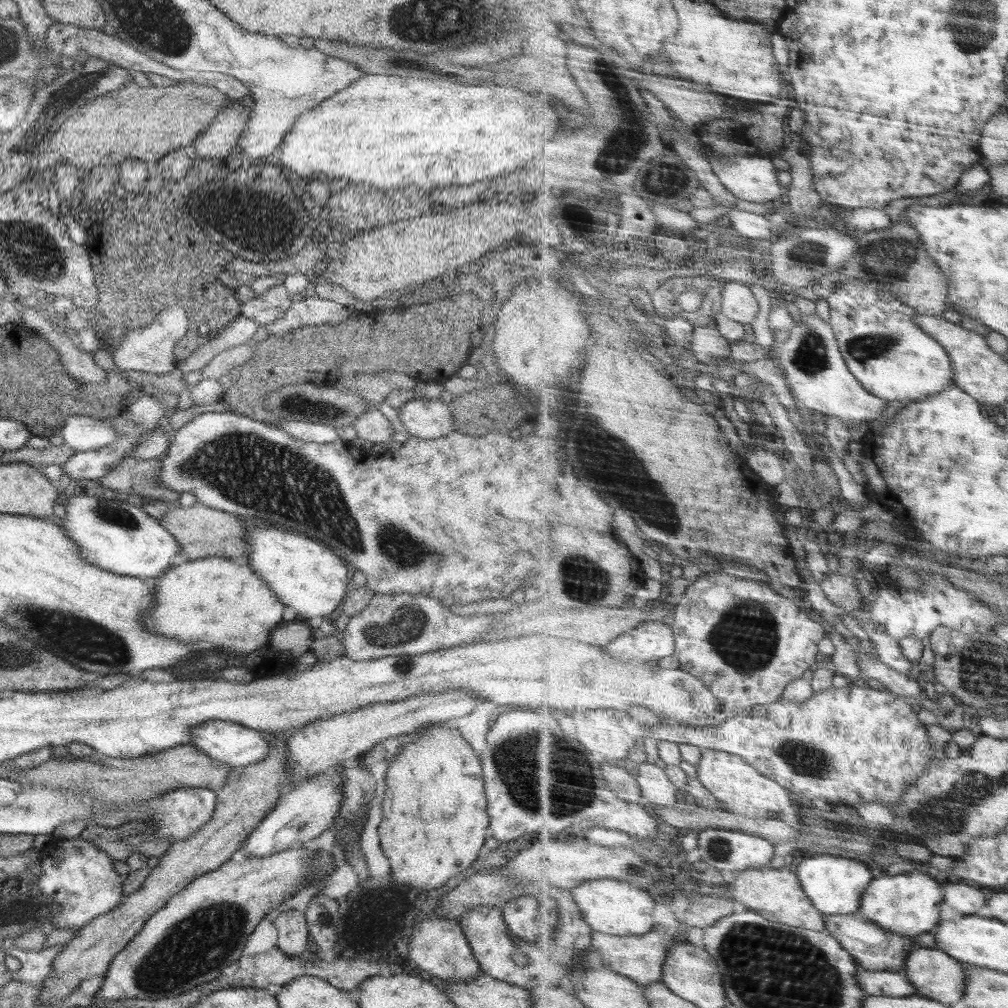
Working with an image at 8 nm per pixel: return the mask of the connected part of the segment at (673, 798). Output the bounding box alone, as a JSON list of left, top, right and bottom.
[636,762,682,806]

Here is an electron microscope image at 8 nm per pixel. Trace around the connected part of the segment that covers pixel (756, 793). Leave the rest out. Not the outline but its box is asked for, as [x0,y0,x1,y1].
[696,749,796,816]

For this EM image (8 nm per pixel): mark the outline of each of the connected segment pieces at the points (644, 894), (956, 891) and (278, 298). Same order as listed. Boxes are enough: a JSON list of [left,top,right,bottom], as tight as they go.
[[573,878,656,936],[941,882,990,921],[242,284,292,326]]

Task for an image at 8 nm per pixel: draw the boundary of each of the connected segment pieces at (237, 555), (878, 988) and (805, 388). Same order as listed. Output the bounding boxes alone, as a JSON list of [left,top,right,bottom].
[[158,502,250,561],[860,968,917,997],[730,313,890,424]]

